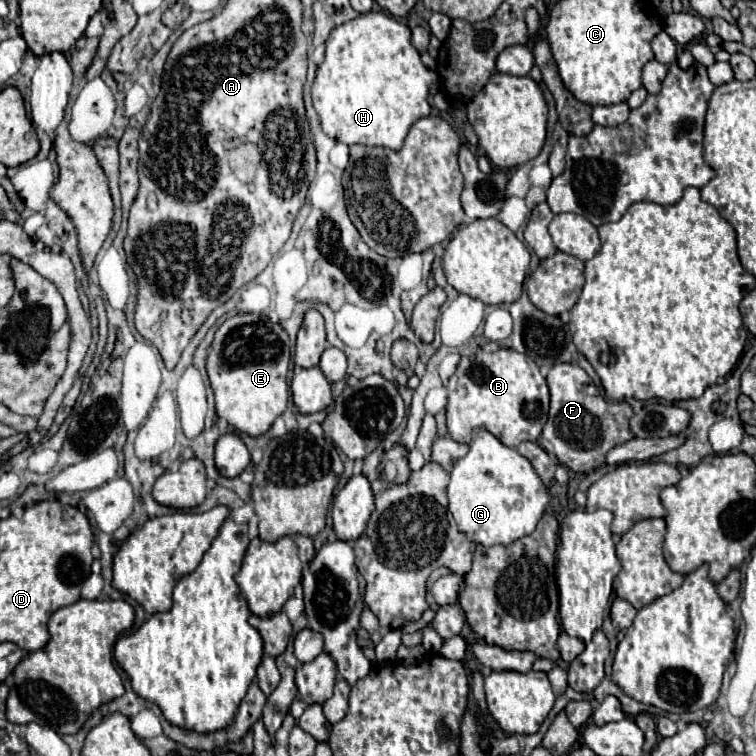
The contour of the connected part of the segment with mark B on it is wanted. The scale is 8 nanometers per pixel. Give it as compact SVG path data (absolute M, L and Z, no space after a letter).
M477 348L473 354L461 356L455 374L447 382L447 392L447 428L451 438L457 442L469 444L475 430L485 428L505 446L515 448L525 440L535 442L547 422L547 382L539 374L535 362L511 348L501 348L495 352Z

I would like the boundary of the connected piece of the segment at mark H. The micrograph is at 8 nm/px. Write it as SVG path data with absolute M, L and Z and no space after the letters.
M371 10L337 26L331 32L331 36L327 38L325 60L317 68L317 76L311 86L311 96L321 120L321 128L331 138L337 138L339 142L349 146L365 144L399 150L411 124L423 116L429 116L431 112L431 106L427 102L431 84L431 72L425 68L419 52L411 44L411 28L395 20L391 14Z

